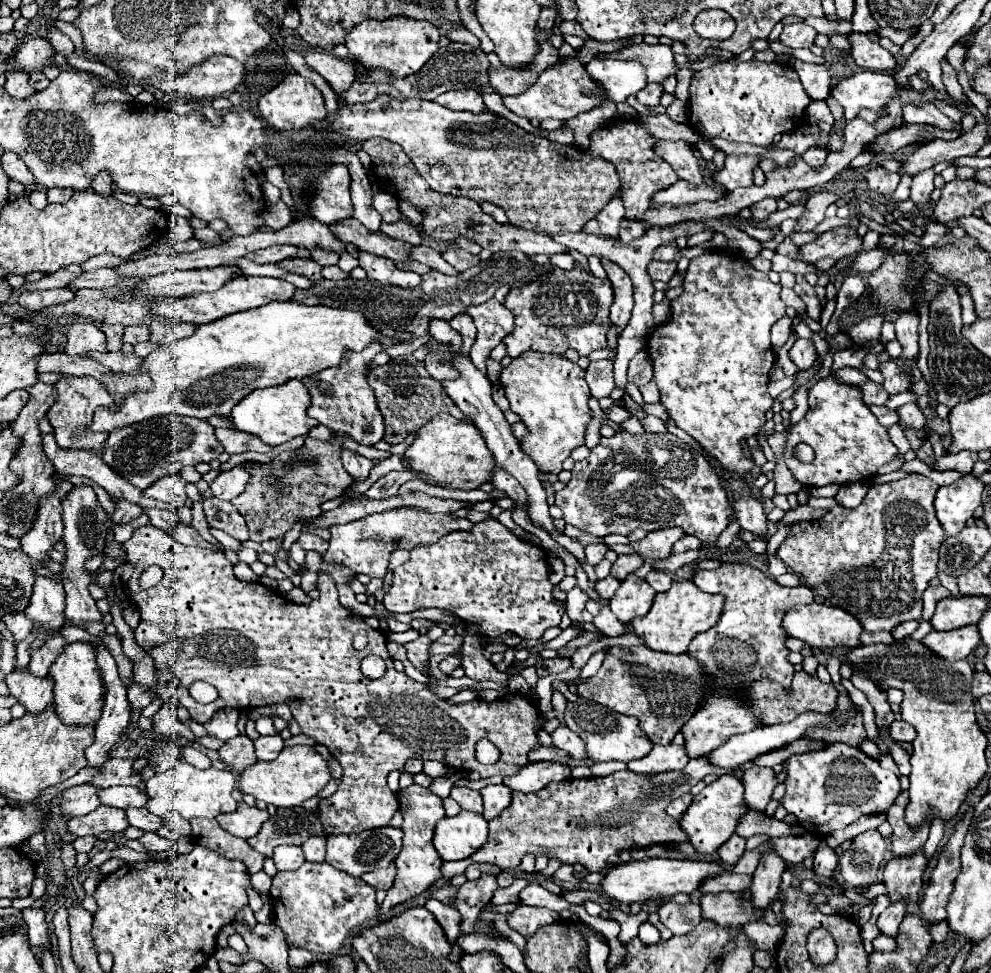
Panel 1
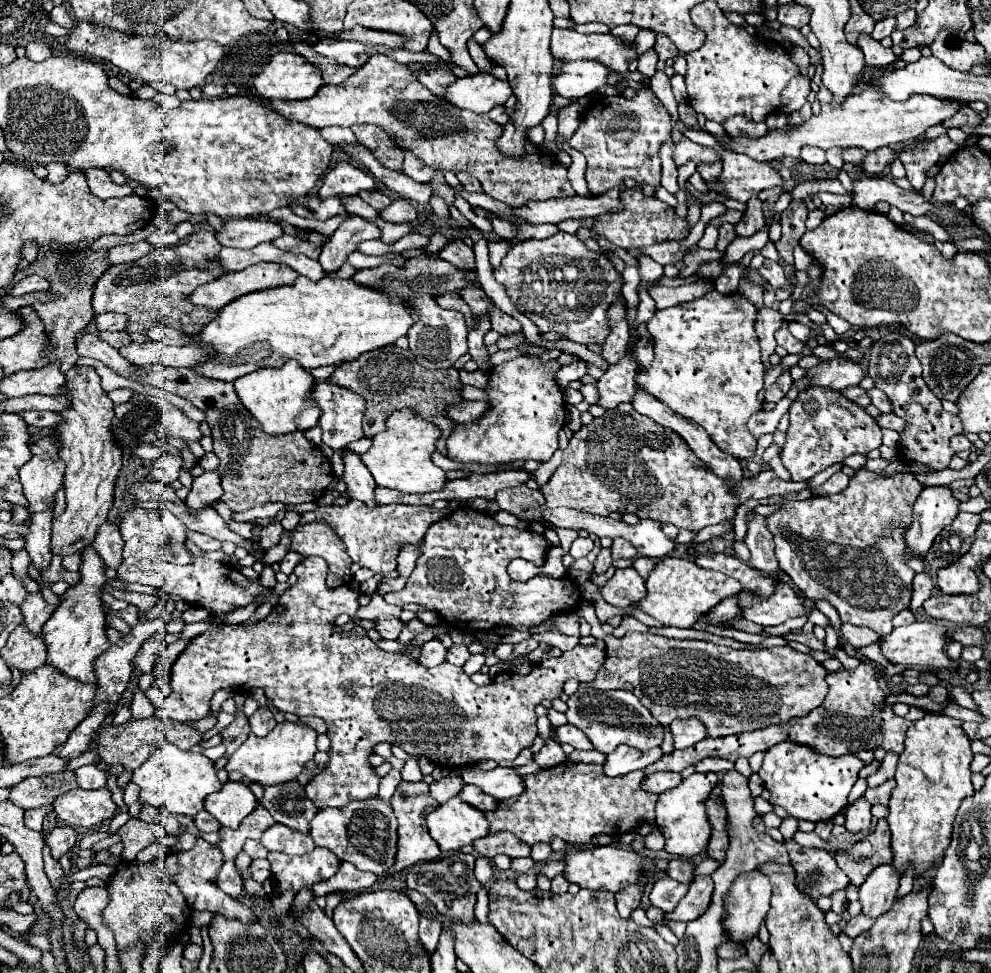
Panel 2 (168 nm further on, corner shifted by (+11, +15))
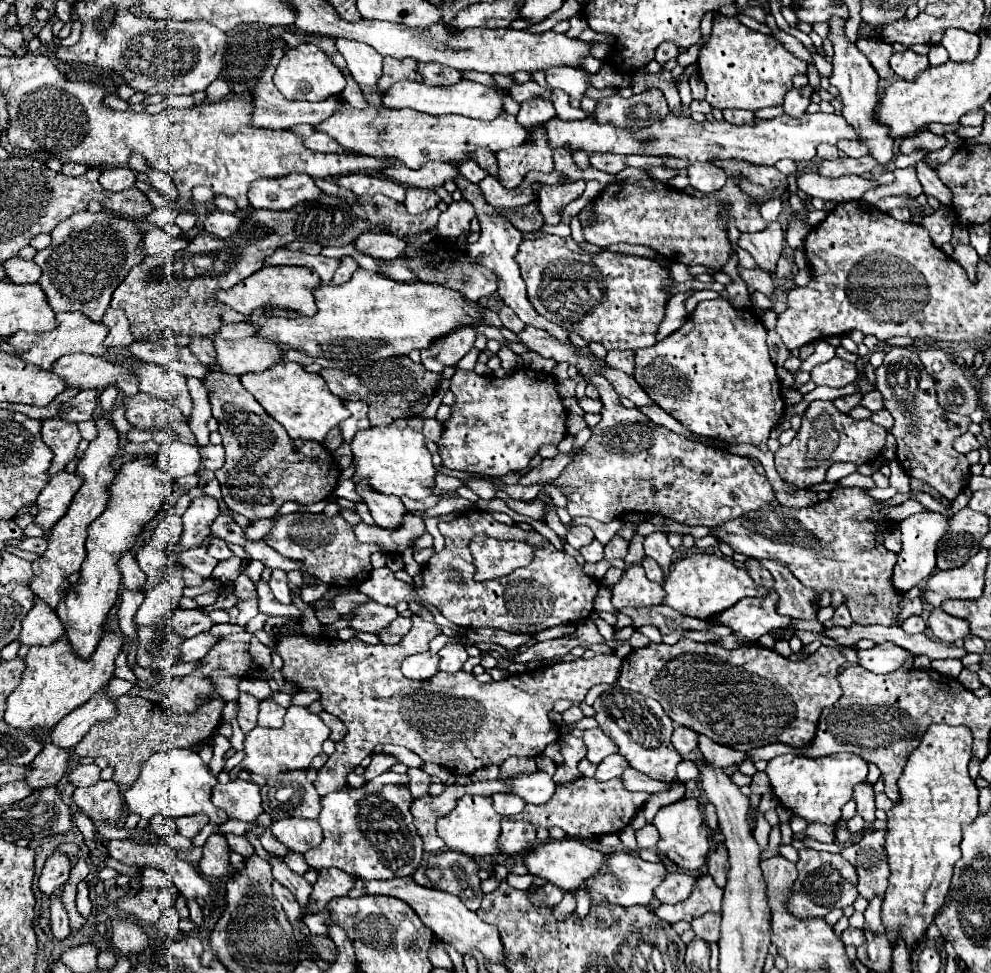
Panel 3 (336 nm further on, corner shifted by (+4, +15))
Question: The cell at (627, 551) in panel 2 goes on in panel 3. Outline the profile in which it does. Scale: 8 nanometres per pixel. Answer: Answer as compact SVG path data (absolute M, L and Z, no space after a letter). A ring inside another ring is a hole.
M634 535L634 537L632 537L630 547L628 547L628 555L624 557L624 561L626 561L628 565L640 563L640 561L644 559L644 547L642 547L642 543L644 543L644 535Z

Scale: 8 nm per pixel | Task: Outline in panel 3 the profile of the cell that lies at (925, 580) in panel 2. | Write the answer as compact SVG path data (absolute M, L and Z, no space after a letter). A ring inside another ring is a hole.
M918 587L910 589L900 603L900 615L896 617L896 625L902 625L902 621L906 621L912 615L920 615L922 613L922 593Z

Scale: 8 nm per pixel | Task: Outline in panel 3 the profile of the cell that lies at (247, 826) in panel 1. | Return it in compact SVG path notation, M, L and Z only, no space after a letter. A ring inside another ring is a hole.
M232 779L228 783L216 783L212 789L212 803L228 813L232 819L254 823L262 809L260 787L252 781Z

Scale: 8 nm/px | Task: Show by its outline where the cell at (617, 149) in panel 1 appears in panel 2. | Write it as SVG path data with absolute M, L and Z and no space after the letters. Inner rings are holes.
M651 89L637 91L635 99L621 95L597 99L571 139L569 147L577 149L587 159L585 179L593 195L603 195L613 187L621 187L625 179L633 179L639 185L661 187L661 159L659 149L671 137L671 115L653 95Z

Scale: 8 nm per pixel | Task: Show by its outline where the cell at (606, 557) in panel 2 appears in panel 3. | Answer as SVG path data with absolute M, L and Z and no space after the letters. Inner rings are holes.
M614 535L610 539L610 543L604 547L604 553L606 553L606 559L624 559L626 557L626 551L628 551L628 541L622 539L620 535Z

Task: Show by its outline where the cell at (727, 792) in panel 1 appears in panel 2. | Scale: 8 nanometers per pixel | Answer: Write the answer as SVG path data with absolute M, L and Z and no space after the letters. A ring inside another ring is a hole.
M713 771L693 773L689 779L683 779L683 783L677 785L675 789L659 795L655 823L665 835L665 851L681 857L693 857L693 855L699 855L701 849L707 845L711 837L711 823L707 819L705 801L709 799L717 781L719 781L719 775Z

